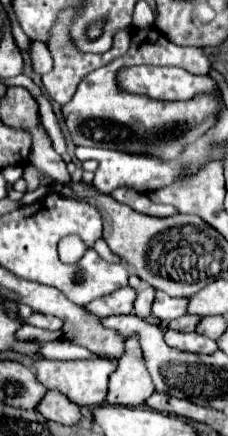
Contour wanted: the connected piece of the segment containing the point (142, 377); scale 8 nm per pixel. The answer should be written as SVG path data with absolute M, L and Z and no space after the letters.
M136 336L126 340L126 354L118 360L116 372L108 382L108 402L118 406L142 406L154 392Z

